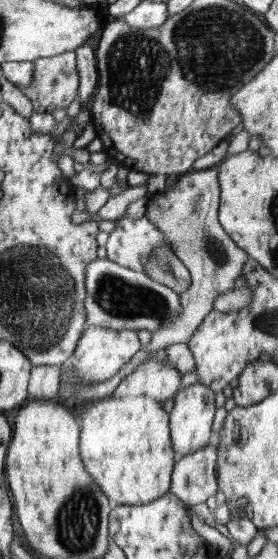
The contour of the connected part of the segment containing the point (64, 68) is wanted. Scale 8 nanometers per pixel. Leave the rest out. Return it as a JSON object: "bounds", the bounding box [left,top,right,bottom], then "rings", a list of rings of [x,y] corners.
{"bounds":[19,51,80,114],"rings":[[[68,51],[36,59],[33,63],[32,85],[19,89],[33,102],[34,113],[51,114],[55,109],[67,109],[77,97],[80,86],[76,53]]]}

